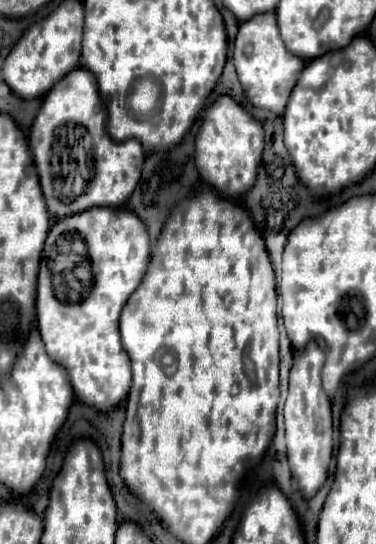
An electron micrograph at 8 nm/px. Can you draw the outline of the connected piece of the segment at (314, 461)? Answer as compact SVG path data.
M315 341L307 343L305 349L295 351L293 367L289 371L289 393L283 409L285 417L285 437L287 437L287 459L297 481L301 493L309 499L323 485L331 461L333 451L333 419L331 419L331 401L321 387L321 369L325 363L325 355L315 345Z

